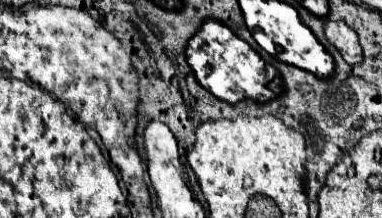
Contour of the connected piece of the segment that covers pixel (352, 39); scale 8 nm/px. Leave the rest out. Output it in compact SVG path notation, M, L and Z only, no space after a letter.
M325 20L325 36L341 52L341 56L347 64L361 64L363 62L359 38L357 38L355 30L351 30L343 20L339 20L339 22Z

